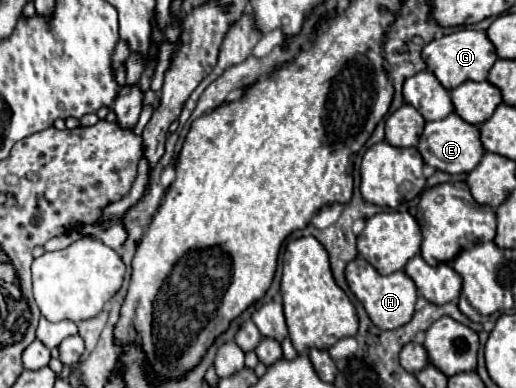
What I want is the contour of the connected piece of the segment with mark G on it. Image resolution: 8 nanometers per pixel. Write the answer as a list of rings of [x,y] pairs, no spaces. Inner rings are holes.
[[[460,29],[428,43],[422,49],[422,59],[426,61],[428,69],[436,75],[436,79],[442,83],[442,87],[450,91],[464,81],[484,81],[498,57],[496,57],[494,45],[490,43],[490,39],[486,39],[484,31]]]

